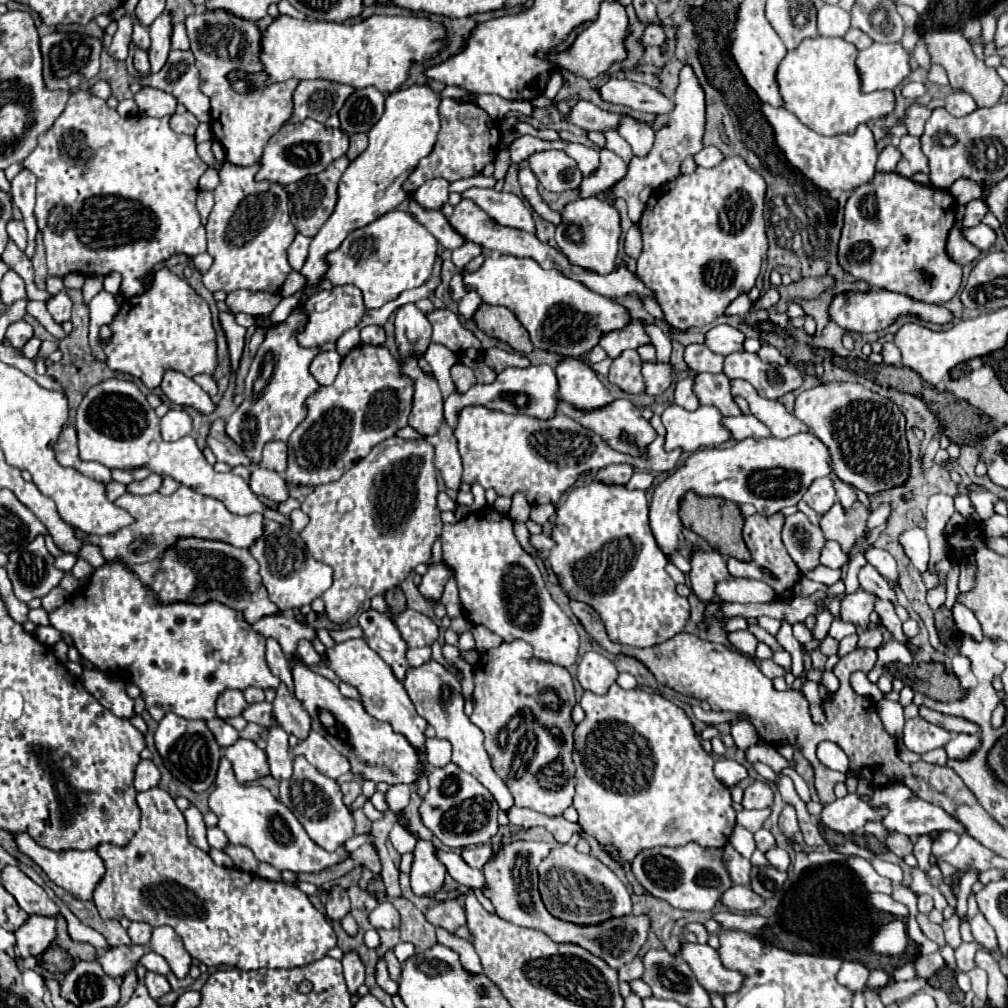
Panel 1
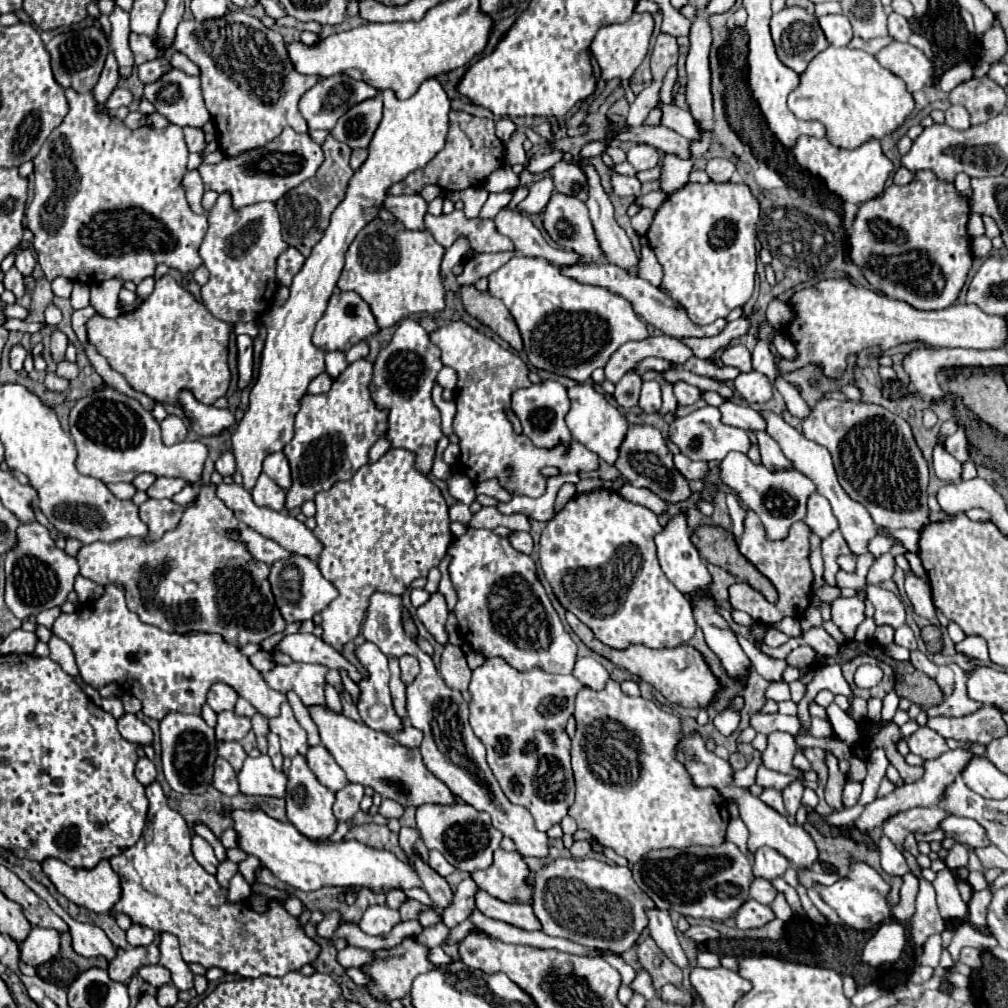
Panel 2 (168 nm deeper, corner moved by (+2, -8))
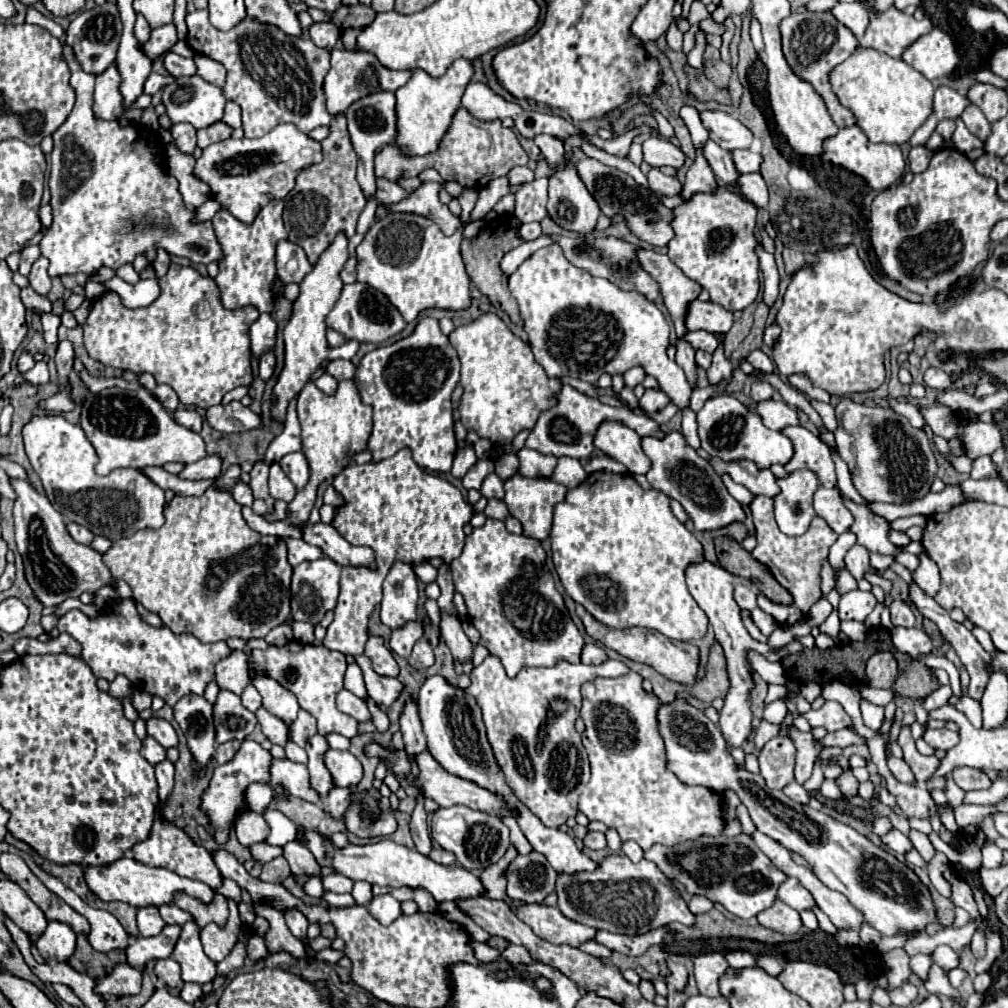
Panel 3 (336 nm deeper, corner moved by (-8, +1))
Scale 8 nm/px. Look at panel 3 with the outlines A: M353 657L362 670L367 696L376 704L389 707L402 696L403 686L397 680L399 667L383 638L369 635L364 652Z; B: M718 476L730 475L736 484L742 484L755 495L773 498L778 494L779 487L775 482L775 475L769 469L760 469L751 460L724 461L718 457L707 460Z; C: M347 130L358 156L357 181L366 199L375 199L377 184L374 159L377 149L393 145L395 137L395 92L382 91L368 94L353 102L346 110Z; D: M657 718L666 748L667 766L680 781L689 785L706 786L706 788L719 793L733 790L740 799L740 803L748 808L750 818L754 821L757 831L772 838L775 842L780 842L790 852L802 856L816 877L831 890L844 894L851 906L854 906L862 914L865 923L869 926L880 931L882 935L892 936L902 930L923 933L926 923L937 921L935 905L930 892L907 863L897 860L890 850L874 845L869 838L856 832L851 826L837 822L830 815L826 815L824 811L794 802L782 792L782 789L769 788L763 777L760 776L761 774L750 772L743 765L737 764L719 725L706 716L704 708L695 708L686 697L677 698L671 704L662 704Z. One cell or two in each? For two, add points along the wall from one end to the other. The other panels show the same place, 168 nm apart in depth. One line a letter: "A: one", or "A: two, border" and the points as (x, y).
A: two, border (362, 653), (369, 658), (371, 666), (378, 673), (396, 677)
B: one
C: one
D: one

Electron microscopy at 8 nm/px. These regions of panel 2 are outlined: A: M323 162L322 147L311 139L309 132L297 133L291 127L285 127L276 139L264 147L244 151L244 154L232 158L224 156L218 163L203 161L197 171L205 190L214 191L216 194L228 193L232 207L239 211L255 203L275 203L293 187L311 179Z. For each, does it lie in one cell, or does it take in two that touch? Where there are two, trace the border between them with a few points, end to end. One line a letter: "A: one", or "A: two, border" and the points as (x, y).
A: one

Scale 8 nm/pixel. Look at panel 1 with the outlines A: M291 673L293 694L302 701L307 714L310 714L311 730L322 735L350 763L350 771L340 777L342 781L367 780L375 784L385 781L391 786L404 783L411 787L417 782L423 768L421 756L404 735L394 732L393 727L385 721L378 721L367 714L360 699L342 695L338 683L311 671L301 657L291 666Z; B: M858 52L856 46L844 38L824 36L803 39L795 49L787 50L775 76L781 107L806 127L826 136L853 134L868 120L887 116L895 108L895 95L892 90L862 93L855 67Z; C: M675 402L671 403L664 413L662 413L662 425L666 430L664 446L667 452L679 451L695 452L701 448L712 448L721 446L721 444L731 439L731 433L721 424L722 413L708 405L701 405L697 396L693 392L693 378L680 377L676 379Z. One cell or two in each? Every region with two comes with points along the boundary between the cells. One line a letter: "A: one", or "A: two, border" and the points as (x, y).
A: one
B: one
C: two, border (674, 402), (688, 410), (694, 410), (700, 406)

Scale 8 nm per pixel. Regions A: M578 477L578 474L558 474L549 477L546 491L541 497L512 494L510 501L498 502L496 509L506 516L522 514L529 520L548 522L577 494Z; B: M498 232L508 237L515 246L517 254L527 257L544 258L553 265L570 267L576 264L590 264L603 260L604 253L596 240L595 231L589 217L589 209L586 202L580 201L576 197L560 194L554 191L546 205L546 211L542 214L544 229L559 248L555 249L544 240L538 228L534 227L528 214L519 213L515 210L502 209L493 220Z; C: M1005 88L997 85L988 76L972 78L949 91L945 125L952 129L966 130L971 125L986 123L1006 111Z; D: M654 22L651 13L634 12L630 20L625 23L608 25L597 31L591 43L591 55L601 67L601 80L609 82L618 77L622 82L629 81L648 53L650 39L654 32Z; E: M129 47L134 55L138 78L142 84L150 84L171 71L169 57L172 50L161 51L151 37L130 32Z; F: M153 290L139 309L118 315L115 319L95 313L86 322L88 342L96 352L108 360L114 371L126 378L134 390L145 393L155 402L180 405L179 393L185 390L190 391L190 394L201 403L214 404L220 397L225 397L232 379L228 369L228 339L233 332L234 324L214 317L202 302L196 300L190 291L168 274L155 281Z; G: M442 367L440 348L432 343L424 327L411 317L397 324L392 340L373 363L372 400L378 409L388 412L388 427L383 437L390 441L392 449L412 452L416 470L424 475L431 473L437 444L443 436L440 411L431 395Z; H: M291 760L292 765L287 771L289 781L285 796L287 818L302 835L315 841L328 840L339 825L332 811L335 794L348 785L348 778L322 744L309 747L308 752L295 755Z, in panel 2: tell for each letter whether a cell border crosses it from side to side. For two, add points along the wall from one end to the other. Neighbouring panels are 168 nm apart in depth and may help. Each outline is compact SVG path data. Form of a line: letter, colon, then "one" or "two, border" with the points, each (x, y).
A: two, border (575, 484), (567, 481), (557, 490), (554, 499), (554, 508), (557, 511)
B: two, border (559, 248), (573, 250), (580, 256), (582, 262)
C: two, border (948, 105), (961, 105), (967, 111), (971, 124)
D: one
E: two, border (168, 57), (161, 54), (137, 66)
F: one
G: one
H: two, border (305, 754), (304, 756), (311, 772), (335, 793)

